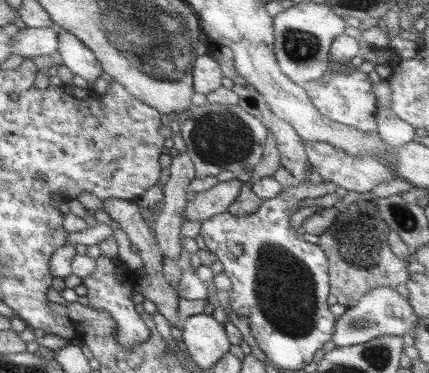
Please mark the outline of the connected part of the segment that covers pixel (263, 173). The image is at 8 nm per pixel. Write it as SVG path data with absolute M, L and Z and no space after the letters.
M272 134L266 136L266 144L264 144L264 152L262 152L262 158L256 166L250 168L250 178L242 184L238 196L236 196L236 202L232 206L228 206L226 214L234 216L234 218L240 218L240 216L248 216L248 214L254 214L260 204L264 200L260 200L254 192L252 192L252 184L262 180L262 178L270 178L278 168L278 152L276 152L276 146L274 146L274 140L272 140Z

